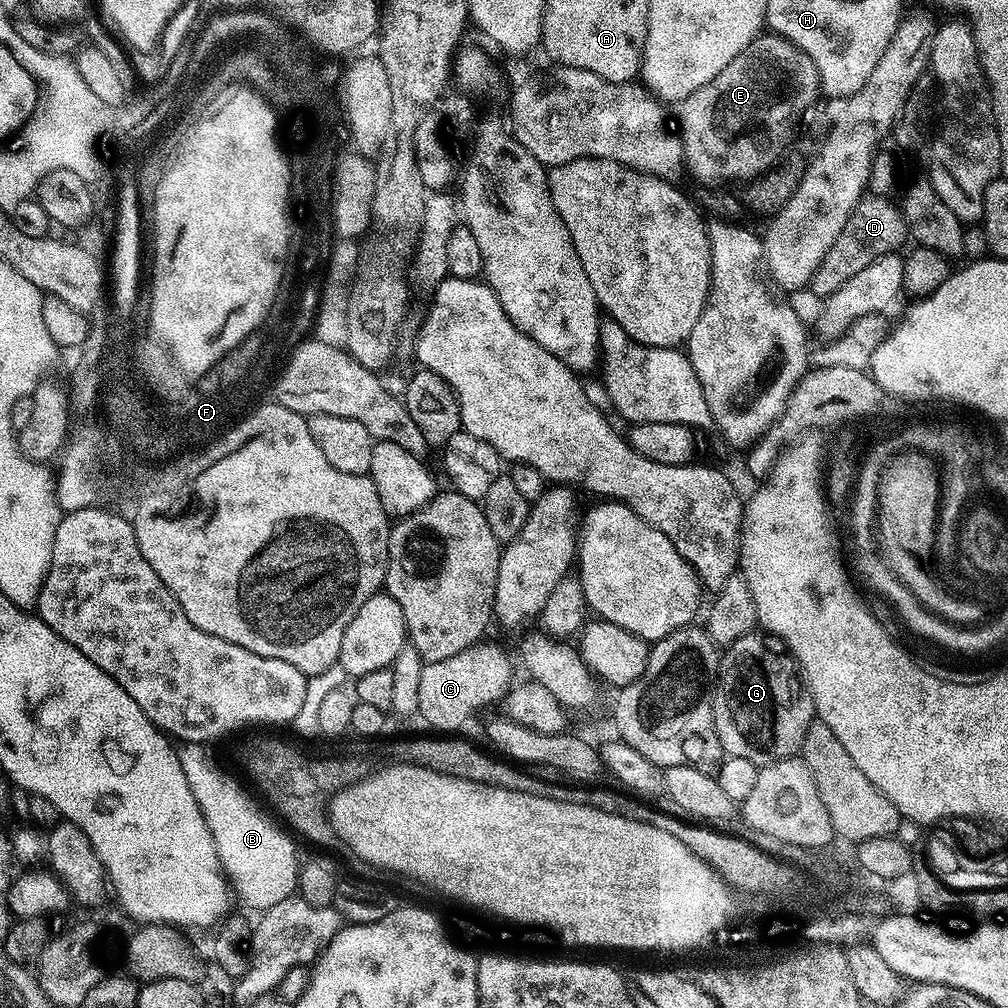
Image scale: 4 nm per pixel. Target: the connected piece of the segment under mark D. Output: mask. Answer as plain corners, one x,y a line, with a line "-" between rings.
865,194
854,206
842,234
838,234
838,242
830,246
826,258
818,266
816,273
812,275
810,292
819,298
827,298
846,282
854,278
861,270
866,270
875,260
883,256
893,255
904,244
908,236
908,227
904,224
904,213
899,207
892,205
893,201
887,196
875,196

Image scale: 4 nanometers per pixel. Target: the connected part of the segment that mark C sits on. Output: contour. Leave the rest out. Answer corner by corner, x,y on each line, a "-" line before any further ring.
484,643
471,644
466,650
454,654
454,658
446,658
442,662
430,662
423,665
418,687
418,716
421,716
432,727
429,729
440,734
455,733
460,730
456,728
462,727
479,708
484,708
487,704
494,703
495,700
496,703
503,701
504,697
508,695
508,690
514,683
514,677
512,677
513,657
511,660
496,644

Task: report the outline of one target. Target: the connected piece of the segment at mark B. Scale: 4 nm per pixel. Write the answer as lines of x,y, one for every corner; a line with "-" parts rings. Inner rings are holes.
189,743
175,749
176,758
182,768
182,774
186,776
186,783
190,788
190,794
194,796
194,802
198,804
204,815
204,821
216,847
220,867
227,883
230,885
231,891
235,895
237,892
252,908
258,908
258,910
268,909
277,905
284,898
290,898
297,891
300,865
302,863
301,857
296,857
297,841
259,803
256,805
248,797
247,790
230,773
223,772
216,765
215,758
206,749
207,747
204,744

